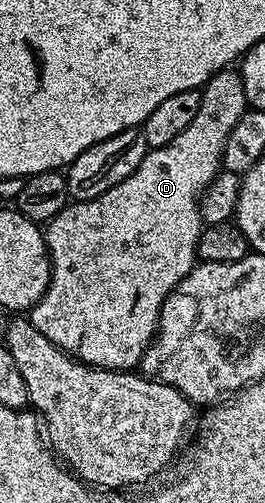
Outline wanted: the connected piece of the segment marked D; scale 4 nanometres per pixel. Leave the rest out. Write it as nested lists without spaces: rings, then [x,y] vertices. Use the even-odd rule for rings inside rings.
[[[225,70],[214,73],[204,83],[200,92],[200,105],[198,106],[198,114],[194,114],[194,122],[190,122],[190,126],[186,126],[186,130],[182,130],[182,134],[178,134],[178,138],[174,138],[174,142],[166,142],[166,146],[161,148],[149,148],[140,165],[129,176],[122,178],[122,182],[110,186],[110,190],[98,194],[98,198],[68,203],[54,219],[47,221],[43,233],[44,241],[48,244],[48,256],[52,260],[52,280],[48,284],[46,294],[42,294],[42,298],[30,310],[30,319],[38,330],[38,334],[50,338],[50,342],[54,342],[54,346],[58,346],[75,360],[81,360],[83,364],[88,364],[92,368],[132,370],[139,365],[146,350],[152,345],[152,338],[155,336],[157,328],[160,327],[160,311],[164,300],[179,288],[182,278],[186,278],[186,274],[190,274],[190,270],[195,268],[198,263],[196,247],[202,231],[200,201],[204,199],[204,193],[212,185],[212,181],[220,175],[224,163],[224,147],[226,140],[230,138],[230,130],[234,130],[234,126],[238,126],[238,118],[242,118],[242,114],[246,111],[249,111],[249,106],[246,102],[246,89],[242,86],[239,71]]]

